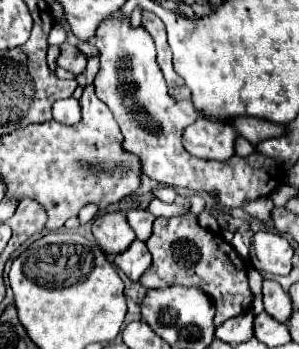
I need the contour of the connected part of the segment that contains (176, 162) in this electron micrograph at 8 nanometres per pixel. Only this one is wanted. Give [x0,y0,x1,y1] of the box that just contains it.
[95,17,283,207]

